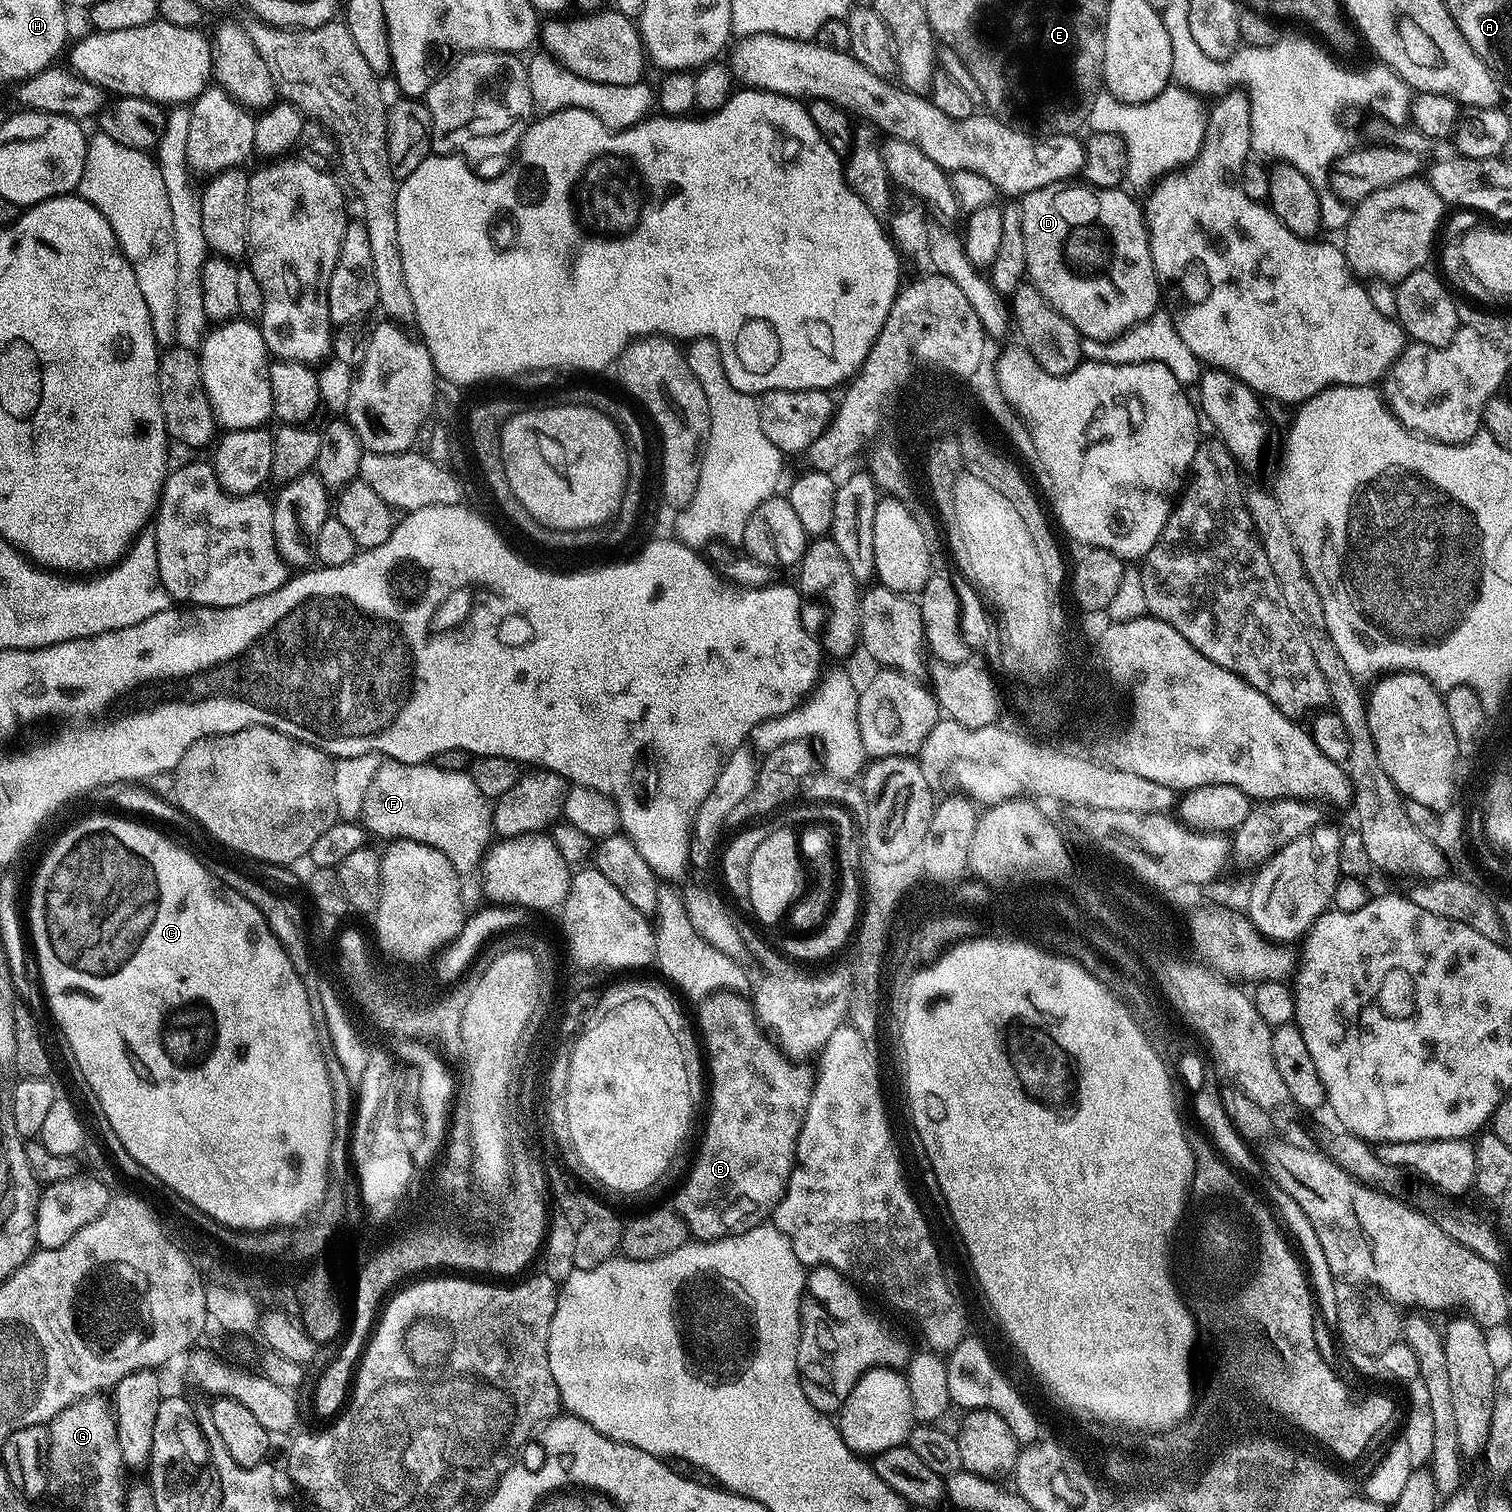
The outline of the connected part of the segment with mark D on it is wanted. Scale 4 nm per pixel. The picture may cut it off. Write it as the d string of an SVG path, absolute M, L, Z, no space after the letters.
M1053 186L1028 192L1019 201L1022 206L1022 235L1026 238L1026 266L1028 267L1026 276L1031 283L1035 284L1037 290L1042 293L1048 304L1058 310L1067 318L1081 337L1093 340L1113 340L1116 336L1122 335L1128 329L1136 324L1142 323L1156 313L1162 304L1162 289L1160 278L1156 275L1154 258L1150 250L1150 233L1146 223L1146 212L1143 207L1140 208L1124 193L1124 190L1100 190L1083 186L1084 188L1068 188L1072 186Z

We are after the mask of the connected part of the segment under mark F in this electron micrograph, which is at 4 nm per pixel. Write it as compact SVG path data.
M381 759L364 804L362 824L371 835L373 832L381 836L384 842L413 840L438 850L461 874L481 867L494 840L488 797L474 786L468 772L442 770L435 762L403 764Z

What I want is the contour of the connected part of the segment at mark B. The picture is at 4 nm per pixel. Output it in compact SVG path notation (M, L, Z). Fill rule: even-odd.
M716 994L703 1001L700 1008L700 1032L704 1035L704 1048L708 1051L708 1072L712 1075L712 1105L708 1108L708 1125L704 1128L704 1141L700 1144L700 1153L696 1156L696 1161L692 1164L692 1169L688 1172L688 1177L684 1180L684 1188L676 1192L676 1211L684 1220L691 1239L696 1242L729 1239L730 1234L743 1234L751 1232L764 1219L771 1217L776 1211L777 1204L784 1197L784 1191L788 1189L788 1179L792 1173L792 1165L796 1163L796 1139L804 1125L808 1103L812 1097L813 1073L791 1062L782 1054L775 1043L762 1031L760 1024L757 1023L756 1013L753 1012L753 1005L740 994Z

